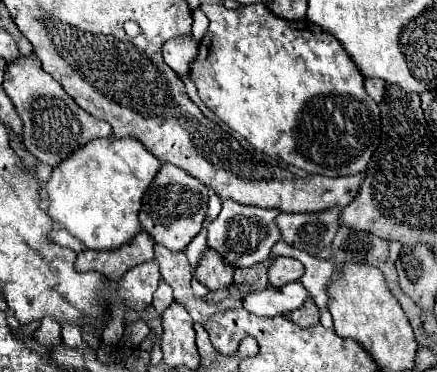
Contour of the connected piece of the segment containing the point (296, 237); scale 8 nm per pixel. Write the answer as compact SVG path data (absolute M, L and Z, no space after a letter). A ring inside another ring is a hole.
M323 211L319 215L309 213L281 213L275 223L281 233L281 241L289 243L295 249L317 255L327 245L331 245L337 233L339 211Z

